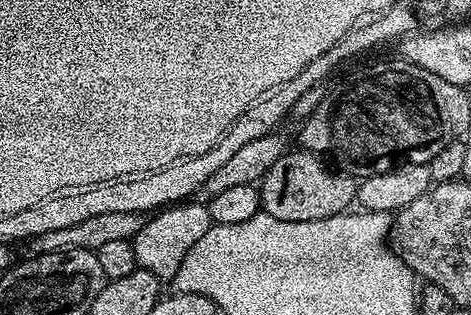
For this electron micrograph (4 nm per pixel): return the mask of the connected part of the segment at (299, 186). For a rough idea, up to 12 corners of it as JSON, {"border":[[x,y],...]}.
{"border":[[285,152],[259,181],[282,222],[353,207],[357,181],[317,153]]}

